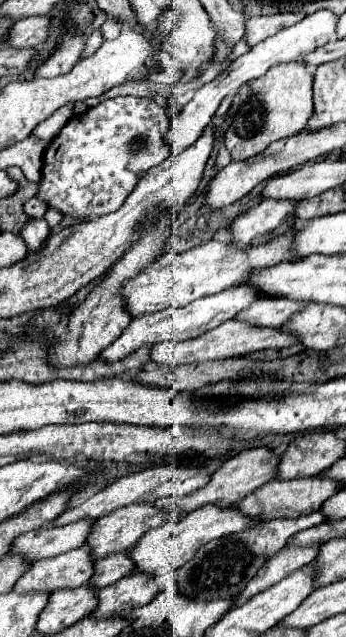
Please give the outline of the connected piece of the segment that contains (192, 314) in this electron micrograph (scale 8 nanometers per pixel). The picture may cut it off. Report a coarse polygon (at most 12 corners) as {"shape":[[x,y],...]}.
{"shape":[[251,285],[133,317],[101,357],[187,341],[263,299]]}

